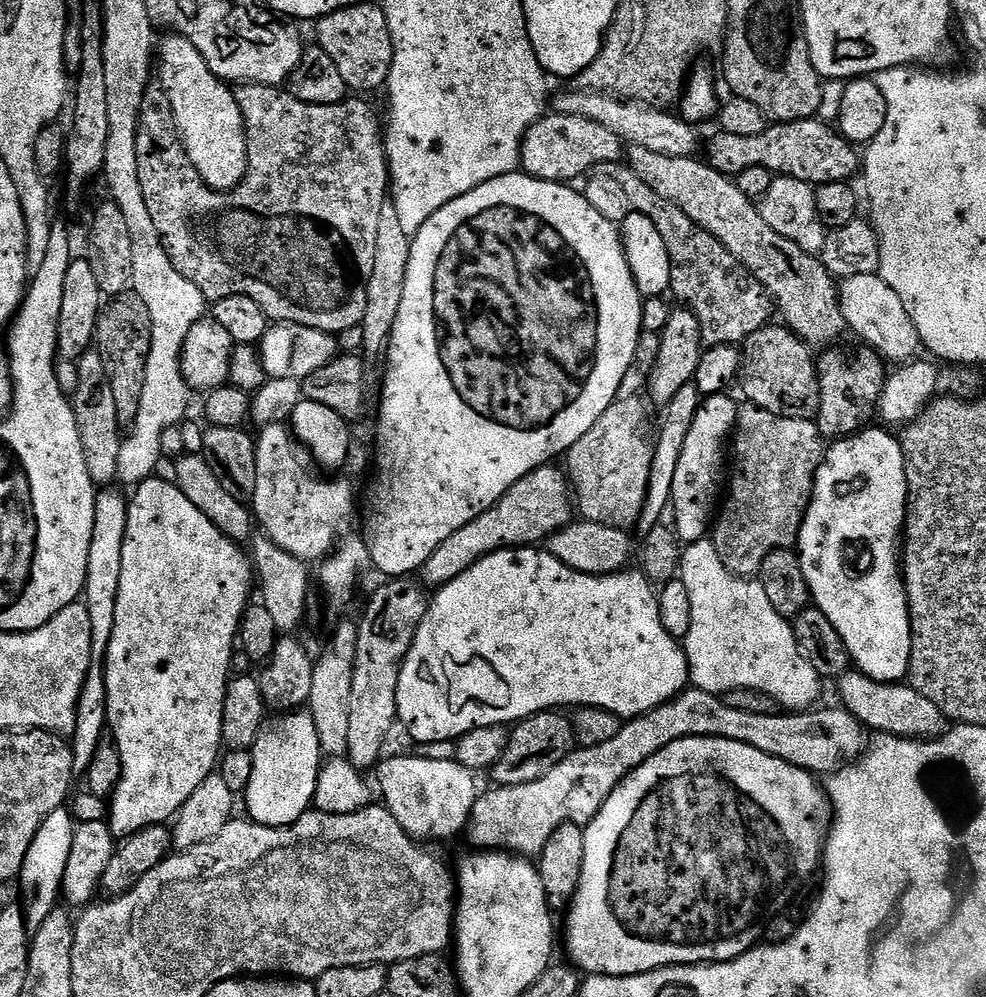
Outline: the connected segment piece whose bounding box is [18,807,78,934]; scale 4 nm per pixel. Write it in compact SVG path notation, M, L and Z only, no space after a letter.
M67 807L54 810L54 814L50 814L50 818L46 818L46 822L42 824L42 830L38 830L38 834L34 836L30 850L26 852L26 862L22 864L18 885L20 884L19 899L22 901L29 933L38 931L40 924L46 922L46 918L61 899L64 875L68 869L70 854L74 850L74 834L77 827L77 821Z

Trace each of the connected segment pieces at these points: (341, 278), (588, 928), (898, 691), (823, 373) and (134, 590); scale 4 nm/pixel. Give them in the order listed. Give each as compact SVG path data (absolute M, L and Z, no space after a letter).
M241 84L236 92L236 101L240 104L240 109L244 115L244 128L248 132L248 173L244 175L244 180L239 187L232 189L230 192L216 192L210 186L206 186L206 182L202 178L202 174L198 174L198 170L194 170L194 162L190 162L188 151L184 149L184 141L180 139L180 134L176 130L176 119L172 113L170 106L170 98L164 93L164 89L159 86L150 86L146 90L146 94L142 100L142 114L140 115L140 125L138 126L138 176L142 182L142 194L146 197L146 206L150 210L150 218L154 221L154 227L158 229L158 234L164 243L166 254L170 254L170 262L174 262L174 266L186 278L190 278L190 282L194 282L194 286L198 286L198 290L202 290L205 301L215 302L222 298L230 298L231 296L245 296L246 298L254 298L254 302L258 302L258 306L262 306L262 310L268 316L269 321L279 322L282 324L301 324L302 326L310 326L317 328L323 332L333 334L341 334L340 332L348 332L351 328L359 329L364 323L364 315L366 314L366 298L368 297L368 287L370 286L370 274L374 274L374 245L378 239L378 217L382 214L382 206L390 196L390 173L388 171L388 154L386 151L386 136L382 131L382 120L372 113L372 108L368 104L363 104L363 99L348 98L342 104L331 104L330 106L318 106L317 104L307 104L302 102L298 97L293 96L291 91L285 90L280 86L271 84Z
M695 736L694 738L682 738L670 742L658 754L654 754L642 766L638 766L624 779L621 784L612 791L610 798L602 806L602 810L592 819L584 828L584 837L586 838L586 858L582 868L582 878L580 884L576 887L576 894L570 901L570 907L567 909L568 915L568 956L573 965L581 973L594 976L637 976L643 972L652 972L655 968L666 968L677 964L721 964L737 960L738 957L746 954L750 949L757 947L765 939L764 927L768 924L771 916L776 916L779 912L784 912L788 908L788 903L795 898L803 886L804 880L808 880L812 875L819 873L822 868L824 858L824 842L832 822L832 805L828 802L828 793L822 787L813 773L807 772L804 768L790 766L790 762L782 762L782 758L774 758L770 754L762 754L762 750L754 750L754 746L746 746L742 742L734 742L726 738L714 738L713 736Z
M849 670L838 677L835 684L840 691L839 703L865 729L872 731L873 728L876 734L902 736L906 740L934 740L945 735L946 717L942 710L938 710L930 698L922 698L907 682L883 684L862 671Z
M836 350L825 351L828 353L819 357L816 365L816 372L820 376L820 409L814 423L820 427L820 435L825 438L854 436L869 427L877 415L886 379L886 364L871 350L856 352L853 356L832 351Z
M153 478L144 480L141 484L135 485L133 496L128 500L128 517L126 518L126 534L125 541L122 543L122 576L119 579L117 610L114 614L113 636L110 638L108 655L104 659L104 674L106 690L108 691L108 720L107 727L110 729L110 735L116 741L118 750L122 754L122 778L118 782L116 791L110 797L110 827L112 835L117 838L127 838L137 836L142 830L153 828L155 824L167 825L179 813L181 806L190 798L190 794L194 794L194 790L198 790L198 786L202 786L202 782L206 777L213 775L214 769L217 767L218 761L222 756L222 745L224 744L224 735L222 734L222 712L226 706L226 690L228 689L228 681L232 676L231 658L233 652L238 648L238 637L240 635L240 623L244 618L244 612L250 607L252 596L252 582L254 586L254 564L250 559L247 551L243 552L241 545L233 540L231 536L226 535L222 530L218 530L218 526L214 526L214 522L210 522L210 518L206 518L206 514L202 514L202 510L198 510L198 506L194 506L194 502L190 502L190 498L186 498L186 494L182 494L182 490L171 479L160 480L161 478Z

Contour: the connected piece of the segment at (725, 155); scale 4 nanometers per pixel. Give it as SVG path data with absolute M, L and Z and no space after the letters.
M819 118L785 124L772 122L766 130L762 130L762 134L754 134L751 138L721 131L715 135L708 144L706 163L723 176L735 178L742 174L742 170L750 170L750 166L762 166L776 176L798 178L807 184L819 186L830 182L851 181L851 176L855 172L857 175L862 168L861 153L831 123L825 123Z

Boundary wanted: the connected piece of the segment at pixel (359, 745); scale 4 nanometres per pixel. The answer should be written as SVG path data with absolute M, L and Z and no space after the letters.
M392 578L369 598L364 608L364 617L356 628L358 642L350 686L350 746L346 757L355 768L375 769L385 755L384 743L392 727L398 724L398 678L418 634L418 626L426 618L429 603L429 593L419 579Z

